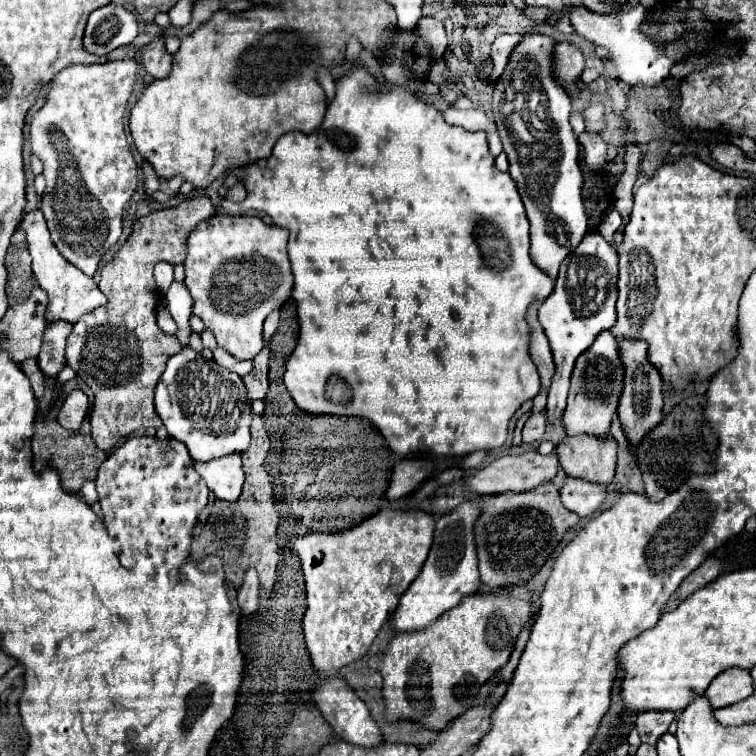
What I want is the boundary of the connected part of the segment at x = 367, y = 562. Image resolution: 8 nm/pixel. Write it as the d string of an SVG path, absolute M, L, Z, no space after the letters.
M385 508L375 516L363 520L355 528L337 534L311 532L303 538L293 540L291 550L293 554L299 556L307 582L307 612L303 618L303 634L313 666L319 672L325 674L335 672L341 666L367 654L379 628L397 608L401 594L411 586L411 582L421 572L423 562L427 560L431 548L433 530L435 530L435 518L425 510L403 512Z

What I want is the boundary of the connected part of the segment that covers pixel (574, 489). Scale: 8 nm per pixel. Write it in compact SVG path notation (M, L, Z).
M565 478L565 486L561 488L561 502L569 512L587 518L601 508L603 500L605 500L605 488L601 488L601 484L589 484L585 480Z

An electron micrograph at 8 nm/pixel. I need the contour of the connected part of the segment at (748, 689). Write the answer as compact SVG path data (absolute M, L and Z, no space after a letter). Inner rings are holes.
M731 668L727 672L721 672L707 688L705 696L711 704L711 708L725 708L739 700L745 700L753 694L753 680L747 670Z

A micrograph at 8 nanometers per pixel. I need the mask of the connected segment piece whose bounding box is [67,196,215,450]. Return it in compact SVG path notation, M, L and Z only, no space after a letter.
M197 196L183 200L181 204L151 212L139 220L135 220L133 232L129 240L121 246L121 250L115 254L115 258L101 268L101 280L99 290L109 298L109 302L101 308L95 308L93 312L81 316L77 324L73 324L73 330L67 338L67 366L71 366L77 376L95 392L95 406L91 410L91 436L95 444L101 450L111 450L121 444L129 434L133 434L139 428L159 428L161 418L155 412L153 398L155 398L155 386L165 370L167 360L181 350L181 344L177 344L175 336L165 334L157 326L157 306L159 306L159 290L153 278L153 268L157 262L173 262L181 264L185 262L185 242L191 234L191 230L211 218L215 214L215 208L207 196Z

